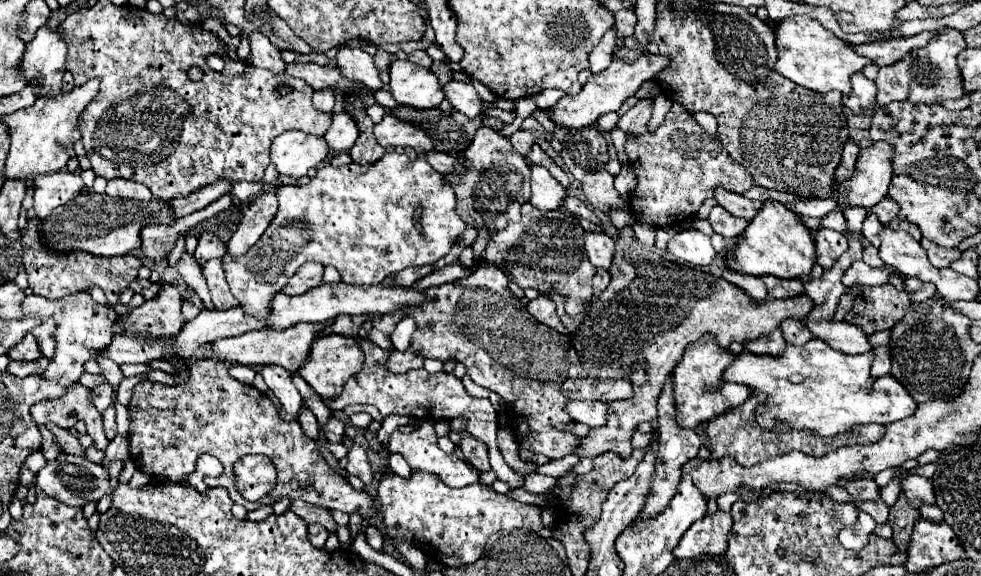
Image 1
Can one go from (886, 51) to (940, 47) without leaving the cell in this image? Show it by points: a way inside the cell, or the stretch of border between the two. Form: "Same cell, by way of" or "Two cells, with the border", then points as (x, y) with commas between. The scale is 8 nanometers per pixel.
Two cells, with the border (872, 63), (882, 67), (896, 64), (913, 50), (925, 48), (927, 44), (931, 43), (932, 39), (935, 39), (940, 34), (941, 30)

